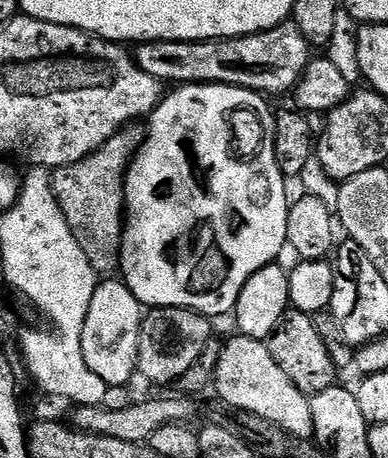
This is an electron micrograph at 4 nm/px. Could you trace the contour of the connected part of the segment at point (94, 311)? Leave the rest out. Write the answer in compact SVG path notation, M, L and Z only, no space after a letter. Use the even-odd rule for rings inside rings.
M110 278L99 283L92 294L92 302L88 306L88 318L84 318L82 331L82 349L84 362L88 362L88 370L96 374L107 384L131 383L138 370L138 347L140 346L140 330L144 305L132 294L132 290L121 279Z

